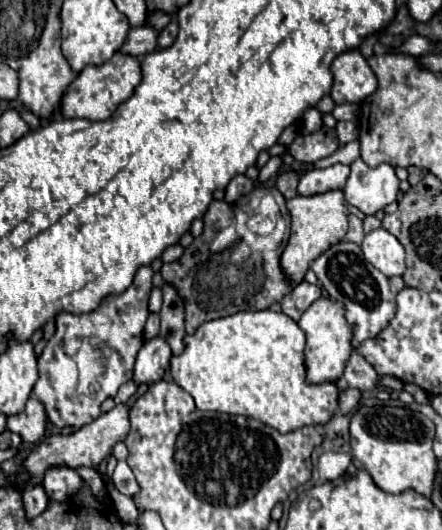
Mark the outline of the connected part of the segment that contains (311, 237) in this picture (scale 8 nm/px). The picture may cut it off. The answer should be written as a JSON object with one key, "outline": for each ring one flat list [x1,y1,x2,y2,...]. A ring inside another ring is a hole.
{"outline":[[331,190,325,194,315,194,315,196,295,196,287,200,287,210,291,214,291,236,287,240,287,246,281,254,281,268,285,278,297,286,305,272,309,270,311,262,321,256,329,246,337,244,345,232,347,232,347,210,345,210,345,200,341,190]]}

